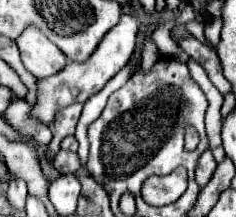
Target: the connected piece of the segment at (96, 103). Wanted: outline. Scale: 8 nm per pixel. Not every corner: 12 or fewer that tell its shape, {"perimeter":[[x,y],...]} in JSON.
{"perimeter":[[126,65],[102,91],[84,103],[76,139],[80,143],[80,172],[89,175],[89,155],[88,125],[100,115],[108,97],[132,75]]}

